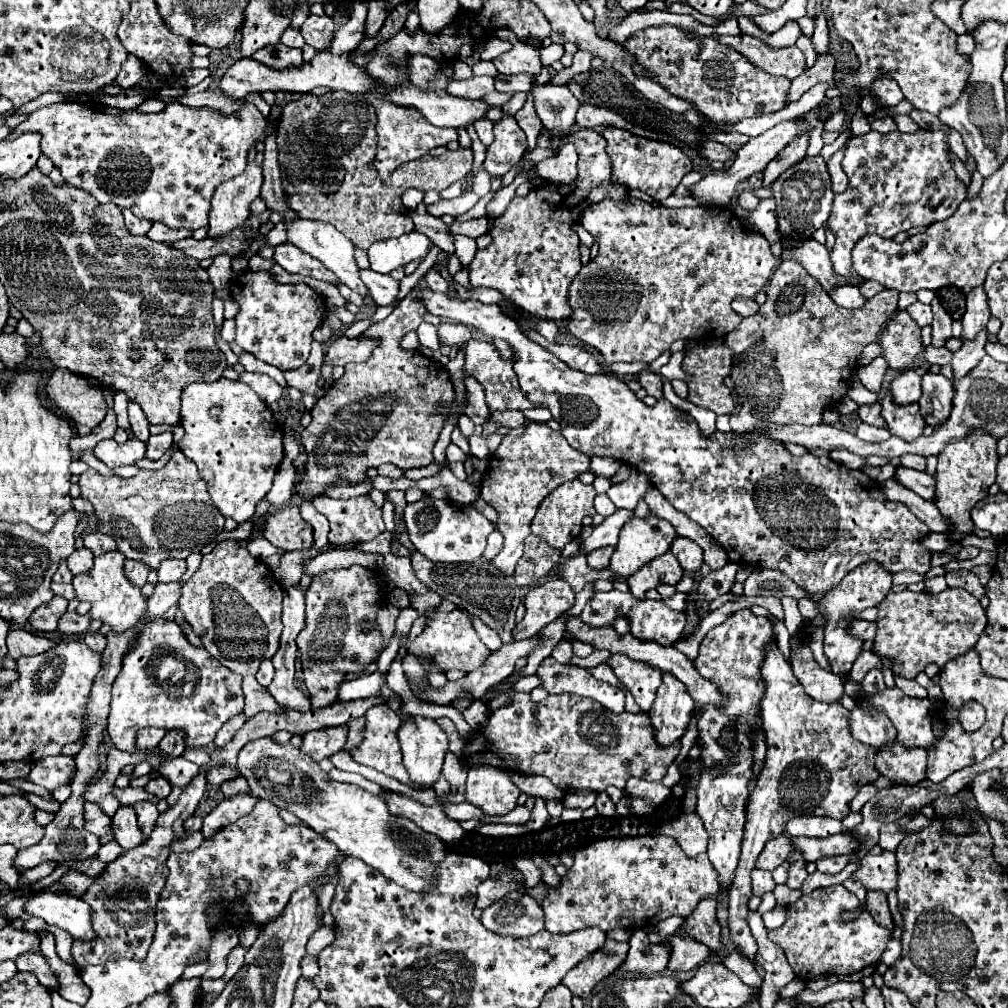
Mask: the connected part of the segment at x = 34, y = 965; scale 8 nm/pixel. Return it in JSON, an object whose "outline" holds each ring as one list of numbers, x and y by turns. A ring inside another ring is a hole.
{"outline":[[36,952,32,954,22,954,18,960,16,960,16,966,18,970,26,970,26,972,32,972,40,984,44,984,48,990,54,990,58,986,58,980,56,976,52,974,48,962,44,960,44,956,38,956]]}

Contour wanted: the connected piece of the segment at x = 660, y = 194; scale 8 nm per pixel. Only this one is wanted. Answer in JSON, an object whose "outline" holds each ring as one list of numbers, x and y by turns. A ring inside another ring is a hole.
{"outline":[[614,126,604,130,604,138,608,140,608,154,610,154,612,166,614,166,612,178,616,178,616,182,624,182,630,188,642,190,644,194,648,194,654,200,664,200,664,198,672,196,674,188,682,182,684,174,688,174,692,170,688,156,674,144,634,136,630,132,614,128]]}

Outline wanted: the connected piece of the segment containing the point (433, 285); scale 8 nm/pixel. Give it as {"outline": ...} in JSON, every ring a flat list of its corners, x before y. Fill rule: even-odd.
{"outline":[[428,270,426,272,426,282,428,282,428,288,434,290,434,292,442,292,442,294,448,294,448,282,434,270]]}

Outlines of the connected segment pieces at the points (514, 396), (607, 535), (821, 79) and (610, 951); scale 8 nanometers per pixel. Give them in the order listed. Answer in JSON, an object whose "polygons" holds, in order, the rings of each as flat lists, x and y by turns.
{"polygons":[[[468,340,466,344,462,344,464,356,466,356,466,374,474,376,476,380,480,380,480,384,486,390,486,404,490,406,490,410,524,410,524,408,532,408,534,404,530,404,516,382,516,374,512,370,514,358,510,360,502,360,496,346,492,342,482,342,482,340]],[[616,510,612,516,608,516,600,526,594,528,594,532,584,540,584,552,592,552,602,546,616,546,618,534,622,526,634,516,632,510]],[[830,52,818,54,816,64,812,68,806,68,798,78,792,80,788,102,794,102,796,98,800,98,806,90,810,90,816,84,834,84,834,64,836,64,836,58]],[[608,938,606,944,596,954,592,954,592,958,586,958,584,962,580,962,580,966,574,966,564,976,562,984,566,984,574,996,586,998,602,978,612,974,624,962,626,952,626,942]]]}

